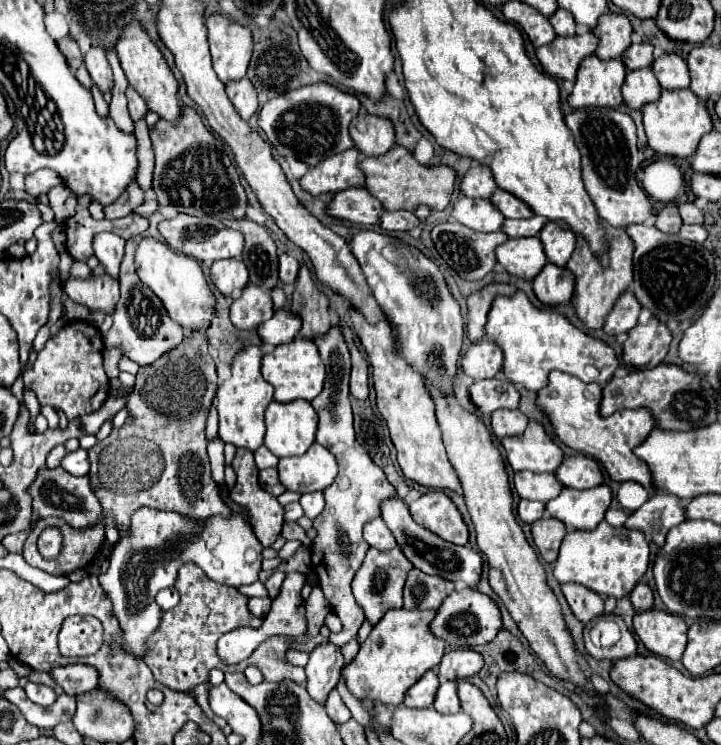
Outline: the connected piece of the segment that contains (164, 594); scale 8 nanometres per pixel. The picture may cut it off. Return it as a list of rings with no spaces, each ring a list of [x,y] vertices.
[[[165,588],[165,590],[161,590],[161,592],[157,594],[157,604],[159,604],[161,610],[173,608],[177,602],[179,602],[179,594],[177,594],[175,588]]]

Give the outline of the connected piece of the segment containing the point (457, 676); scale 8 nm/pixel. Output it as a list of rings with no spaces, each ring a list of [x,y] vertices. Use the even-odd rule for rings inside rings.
[[[457,648],[457,650],[449,650],[439,666],[439,674],[445,680],[465,680],[469,676],[475,676],[479,670],[483,668],[483,656],[475,650],[467,650],[467,648]]]

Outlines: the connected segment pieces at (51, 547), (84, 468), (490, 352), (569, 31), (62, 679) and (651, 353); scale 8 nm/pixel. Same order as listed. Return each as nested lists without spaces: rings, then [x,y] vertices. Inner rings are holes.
[[[45,528],[37,540],[37,548],[43,558],[57,558],[61,554],[61,532],[57,528]]]
[[[83,448],[75,450],[75,452],[67,452],[65,458],[61,460],[61,466],[71,472],[73,476],[87,476],[89,472],[89,460],[87,460],[87,452]]]
[[[489,338],[479,340],[461,360],[463,372],[475,380],[495,378],[503,370],[503,352]]]
[[[559,8],[549,20],[551,20],[551,24],[559,36],[575,36],[577,24],[575,24],[575,18],[571,12],[565,12],[563,8]]]
[[[89,664],[61,666],[61,668],[55,668],[51,676],[65,690],[65,694],[73,694],[73,696],[93,690],[99,682],[99,672]]]
[[[643,308],[637,326],[629,330],[629,338],[623,342],[623,364],[629,368],[653,368],[669,352],[669,328],[655,316],[651,317],[651,312]]]

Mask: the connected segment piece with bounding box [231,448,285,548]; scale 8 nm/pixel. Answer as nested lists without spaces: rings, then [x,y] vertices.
[[[237,448],[235,452],[235,458],[233,458],[233,470],[237,474],[237,484],[235,488],[231,490],[231,498],[237,502],[237,504],[245,504],[249,514],[251,514],[251,524],[253,524],[253,532],[257,534],[259,542],[269,548],[277,536],[281,534],[281,528],[283,528],[283,514],[285,514],[285,508],[279,504],[279,500],[275,496],[271,496],[267,490],[261,488],[259,484],[259,470],[255,466],[255,460],[253,460],[253,452],[249,452],[247,448]]]

